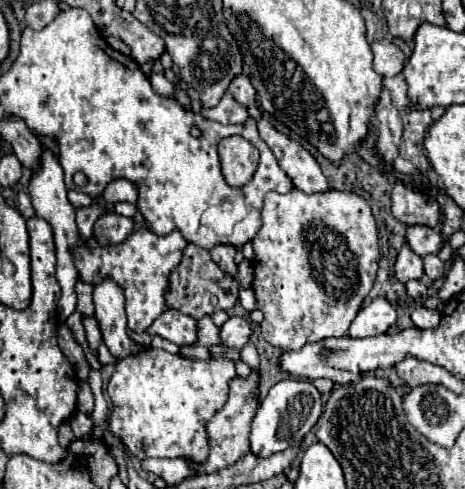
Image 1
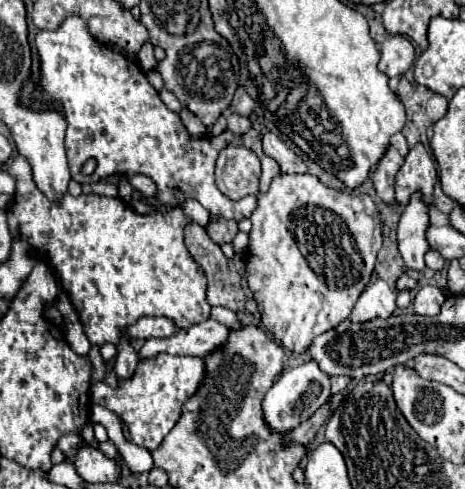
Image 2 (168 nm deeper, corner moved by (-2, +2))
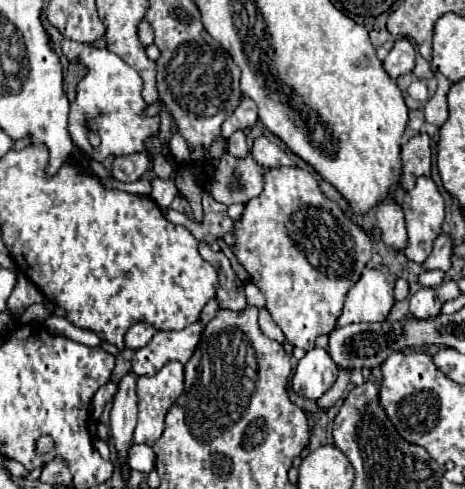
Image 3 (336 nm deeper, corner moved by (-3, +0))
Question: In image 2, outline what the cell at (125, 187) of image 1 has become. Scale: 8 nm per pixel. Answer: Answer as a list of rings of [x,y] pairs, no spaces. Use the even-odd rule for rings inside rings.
[[[127,175],[127,181],[133,185],[135,191],[139,191],[143,197],[153,197],[157,193],[157,187],[155,183],[145,177],[145,175]]]

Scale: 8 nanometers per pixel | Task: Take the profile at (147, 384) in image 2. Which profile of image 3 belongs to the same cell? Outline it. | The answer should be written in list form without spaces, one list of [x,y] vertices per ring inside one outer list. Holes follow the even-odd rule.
[[[166,363],[152,377],[138,377],[138,425],[134,443],[152,445],[164,431],[164,417],[176,397],[182,393],[184,365]]]

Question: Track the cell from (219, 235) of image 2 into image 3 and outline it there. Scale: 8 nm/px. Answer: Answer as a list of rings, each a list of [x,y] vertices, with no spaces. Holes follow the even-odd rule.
[[[204,191],[202,205],[204,205],[204,221],[202,223],[194,223],[184,215],[176,215],[174,209],[166,209],[164,217],[172,223],[188,227],[194,233],[194,237],[198,237],[200,241],[206,241],[206,243],[212,243],[218,237],[222,237],[224,233],[232,231],[234,221],[228,217],[224,203],[218,203],[208,191]]]

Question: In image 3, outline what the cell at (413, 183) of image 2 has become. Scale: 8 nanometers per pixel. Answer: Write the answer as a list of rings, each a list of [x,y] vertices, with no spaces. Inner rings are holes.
[[[426,133],[414,135],[408,139],[406,145],[402,145],[402,187],[410,191],[420,175],[430,177],[430,139]]]

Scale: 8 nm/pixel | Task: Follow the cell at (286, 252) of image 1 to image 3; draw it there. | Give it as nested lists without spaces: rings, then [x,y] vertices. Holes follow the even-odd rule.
[[[276,167],[276,169],[268,169],[268,171],[264,173],[264,191],[262,191],[258,197],[250,199],[250,203],[244,205],[242,217],[240,217],[238,221],[234,221],[232,235],[236,237],[236,243],[232,245],[232,251],[234,251],[236,259],[238,259],[238,263],[250,273],[252,283],[254,283],[254,285],[262,291],[262,295],[266,297],[266,309],[270,311],[270,315],[272,315],[272,319],[278,323],[278,327],[282,329],[282,333],[284,333],[284,337],[286,337],[286,343],[290,343],[290,345],[294,345],[294,347],[300,347],[300,349],[304,349],[304,351],[308,351],[308,349],[314,347],[314,341],[316,341],[318,335],[330,333],[330,331],[334,329],[336,319],[338,319],[340,313],[342,313],[346,293],[348,293],[350,287],[360,279],[360,275],[362,275],[362,271],[366,269],[366,263],[368,263],[368,259],[370,259],[370,255],[372,255],[370,235],[366,235],[358,225],[354,225],[354,223],[340,211],[340,207],[338,207],[334,201],[330,201],[328,197],[324,197],[324,193],[320,191],[318,181],[314,179],[314,175],[308,173],[306,169],[300,169],[300,167]]]

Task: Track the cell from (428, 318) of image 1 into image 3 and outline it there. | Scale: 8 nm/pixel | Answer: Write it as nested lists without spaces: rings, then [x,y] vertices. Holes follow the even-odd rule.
[[[422,287],[420,291],[416,291],[416,293],[410,297],[410,313],[412,313],[416,319],[436,317],[436,315],[440,313],[440,307],[442,307],[442,303],[440,303],[438,297],[436,297],[436,289]]]

